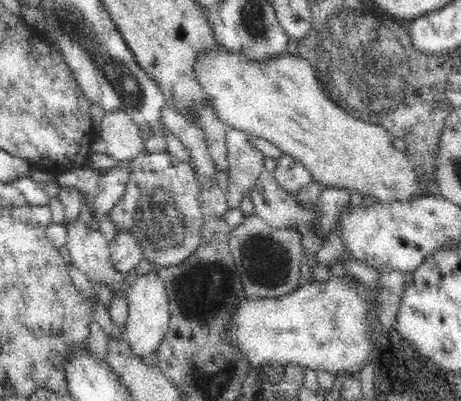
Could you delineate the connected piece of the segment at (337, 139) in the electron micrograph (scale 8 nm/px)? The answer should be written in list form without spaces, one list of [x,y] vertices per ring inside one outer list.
[[[221,46],[217,55],[201,54],[196,61],[195,70],[198,82],[207,91],[214,111],[228,128],[250,131],[256,137],[262,137],[278,147],[283,154],[298,159],[312,173],[313,181],[323,188],[337,187],[349,189],[351,193],[361,193],[362,196],[371,195],[378,205],[415,202],[417,198],[425,197],[425,191],[420,190],[415,164],[406,152],[393,146],[395,137],[390,131],[357,119],[338,107],[325,94],[315,68],[296,53],[283,54],[260,64],[249,64],[241,59],[241,54],[230,53]]]

